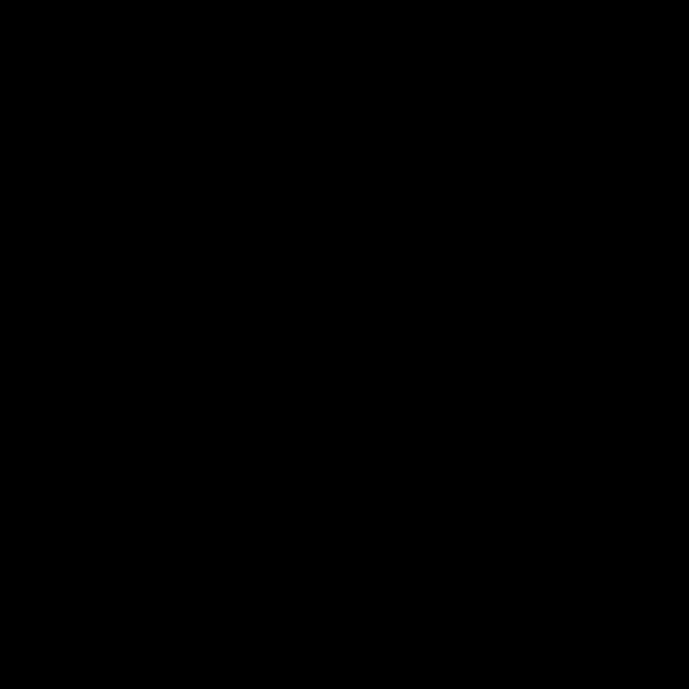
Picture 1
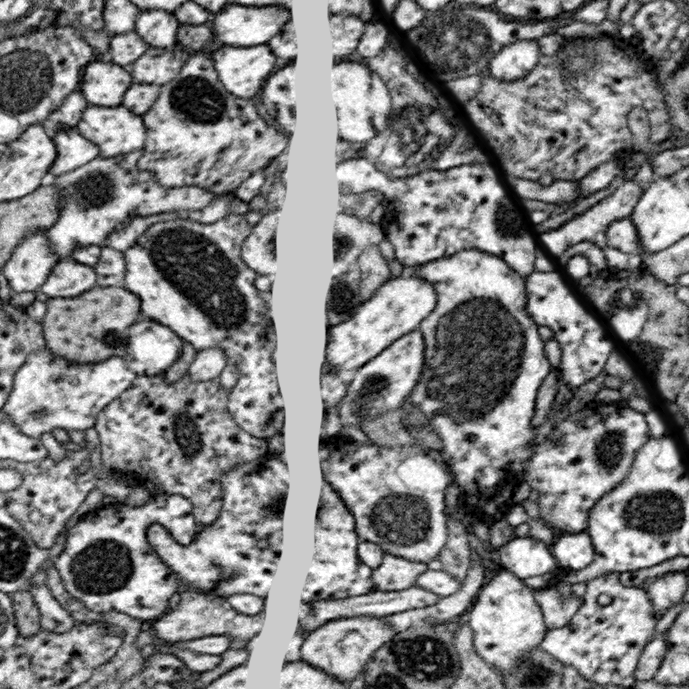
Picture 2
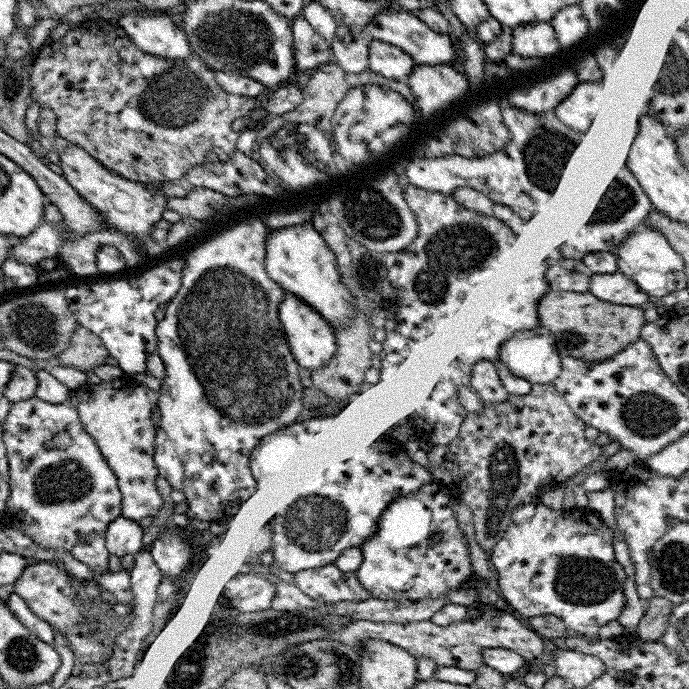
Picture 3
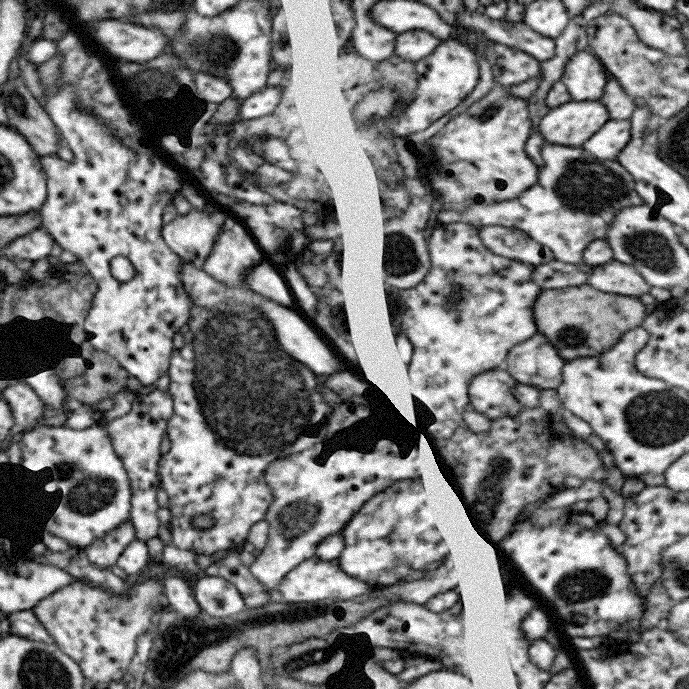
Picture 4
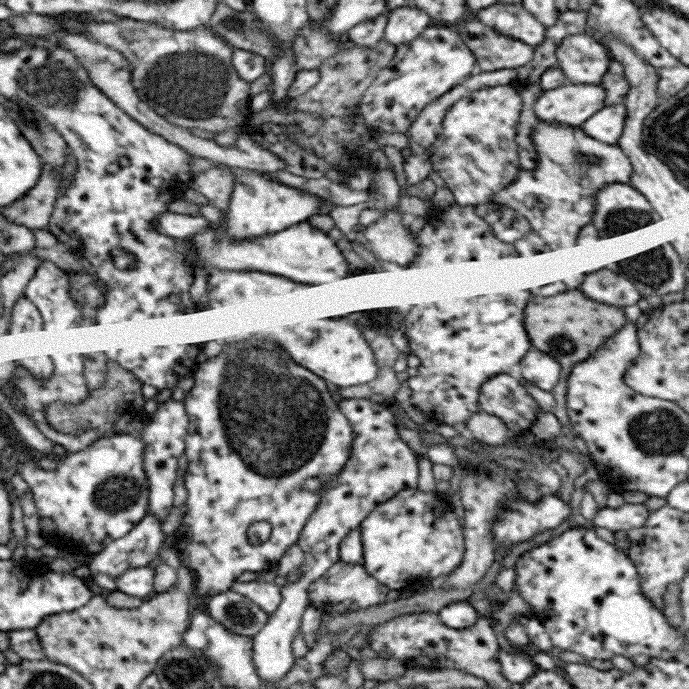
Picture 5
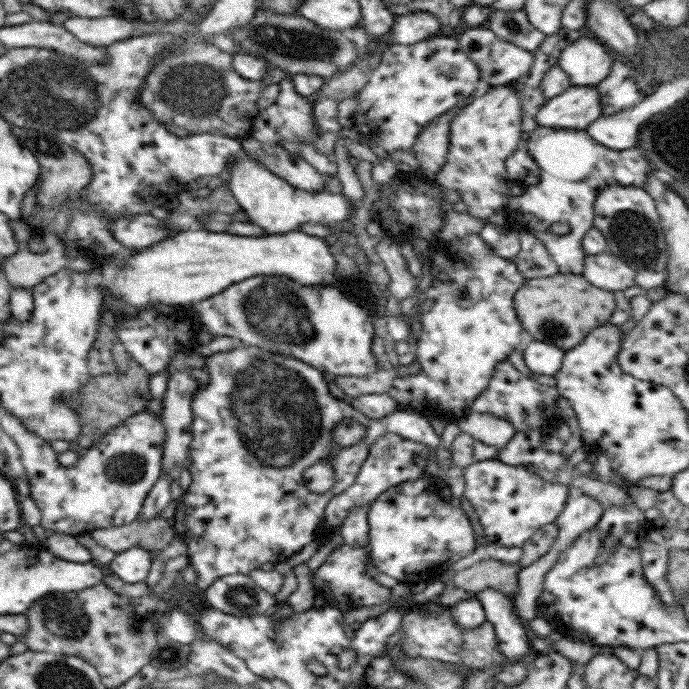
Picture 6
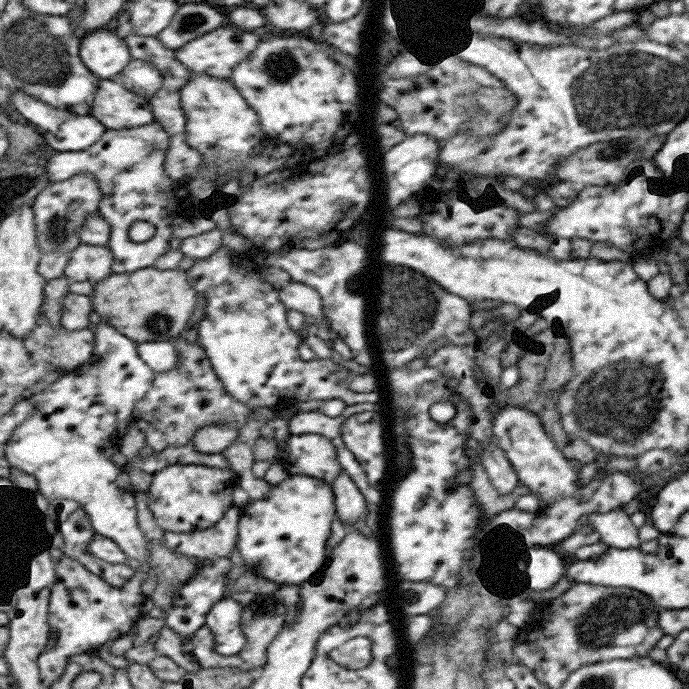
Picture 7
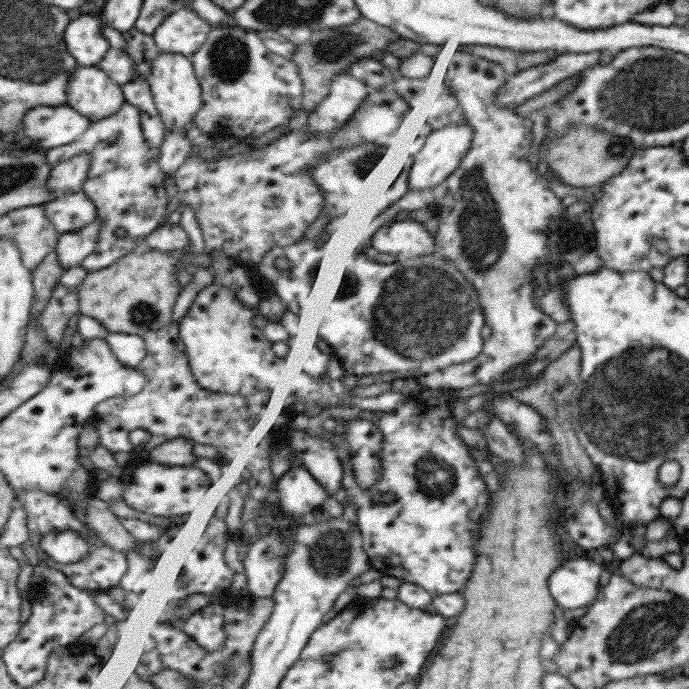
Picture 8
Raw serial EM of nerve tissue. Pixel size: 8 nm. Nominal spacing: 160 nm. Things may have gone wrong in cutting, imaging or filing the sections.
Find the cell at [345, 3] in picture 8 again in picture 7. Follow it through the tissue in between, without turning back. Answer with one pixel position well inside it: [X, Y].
[350, 38]

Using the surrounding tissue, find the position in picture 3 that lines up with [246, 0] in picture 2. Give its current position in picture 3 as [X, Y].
[433, 21]

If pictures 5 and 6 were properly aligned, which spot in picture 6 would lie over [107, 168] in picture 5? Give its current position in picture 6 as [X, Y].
[109, 178]

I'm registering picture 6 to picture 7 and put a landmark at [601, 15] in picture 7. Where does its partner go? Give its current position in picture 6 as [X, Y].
[76, 15]

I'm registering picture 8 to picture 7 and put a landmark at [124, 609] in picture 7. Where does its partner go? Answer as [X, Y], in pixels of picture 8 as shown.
[101, 603]

